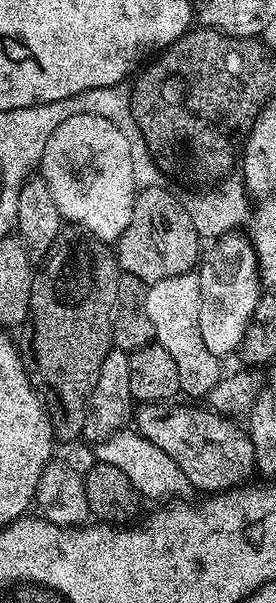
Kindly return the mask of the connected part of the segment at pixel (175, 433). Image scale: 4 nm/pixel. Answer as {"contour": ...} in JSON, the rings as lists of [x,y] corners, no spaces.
{"contour":[[[167,402],[146,403],[135,412],[134,427],[144,438],[149,439],[162,453],[170,453],[170,457],[182,469],[189,488],[204,491],[200,493],[219,493],[230,491],[249,482],[248,479],[256,471],[256,454],[247,430],[243,426],[235,427],[235,422],[217,413],[203,415],[192,407],[172,407]]]}

